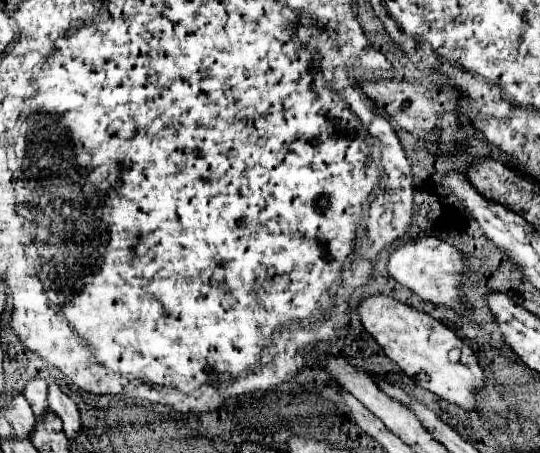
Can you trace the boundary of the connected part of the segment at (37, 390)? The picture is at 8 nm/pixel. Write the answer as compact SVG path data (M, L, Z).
M32 379L28 383L28 389L24 391L24 397L26 401L30 403L32 411L34 411L34 417L42 417L46 411L48 411L48 383L42 381L42 379Z

